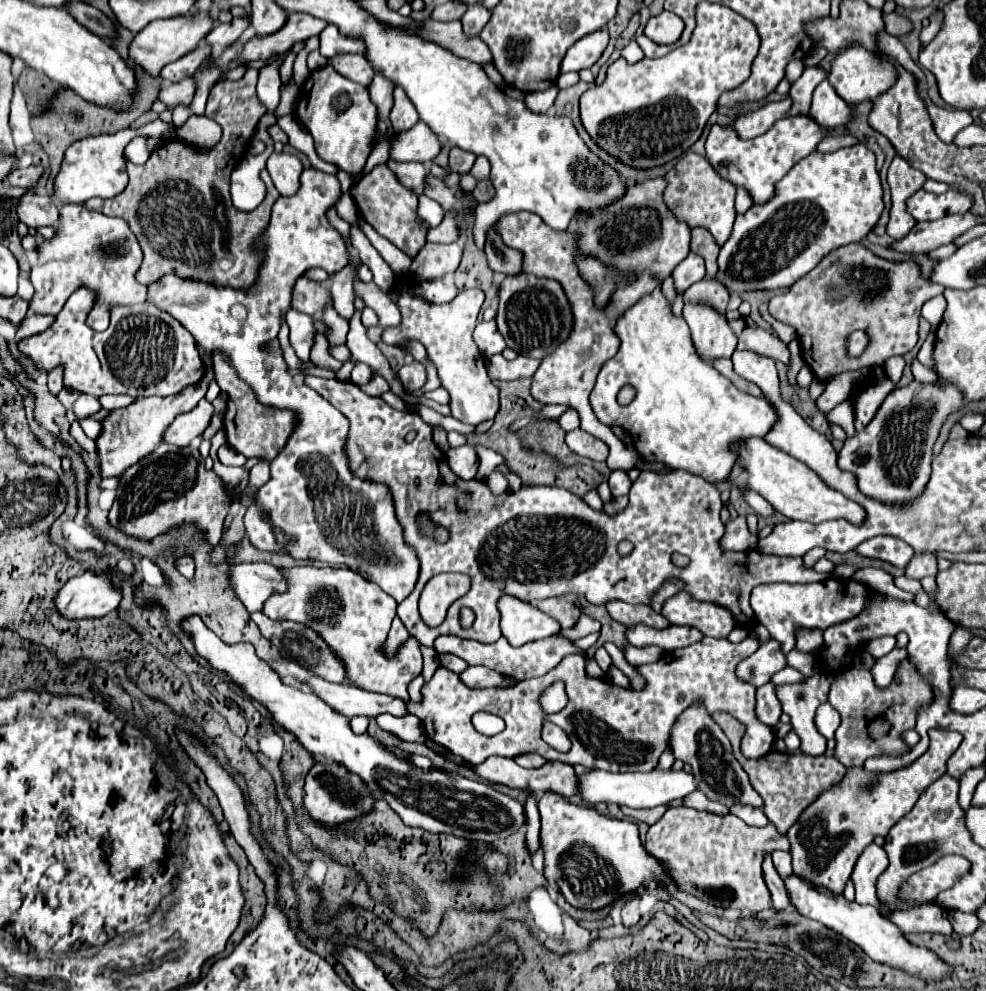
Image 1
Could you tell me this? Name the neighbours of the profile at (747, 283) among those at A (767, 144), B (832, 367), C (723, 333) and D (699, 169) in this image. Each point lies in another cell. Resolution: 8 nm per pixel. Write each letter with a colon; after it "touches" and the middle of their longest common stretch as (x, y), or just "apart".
A: touches (782, 178)
B: touches (822, 259)
C: apart
D: touches (731, 232)

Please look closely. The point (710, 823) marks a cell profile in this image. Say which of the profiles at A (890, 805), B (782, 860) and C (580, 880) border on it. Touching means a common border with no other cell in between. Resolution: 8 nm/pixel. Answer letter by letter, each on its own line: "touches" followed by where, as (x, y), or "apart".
A: touches (788, 842)
B: touches (779, 849)
C: touches (665, 862)

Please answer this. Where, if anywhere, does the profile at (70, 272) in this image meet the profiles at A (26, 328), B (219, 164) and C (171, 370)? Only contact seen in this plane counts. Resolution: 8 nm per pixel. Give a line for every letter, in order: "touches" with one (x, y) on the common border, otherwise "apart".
A: touches (40, 315)
B: touches (130, 231)
C: touches (91, 307)

